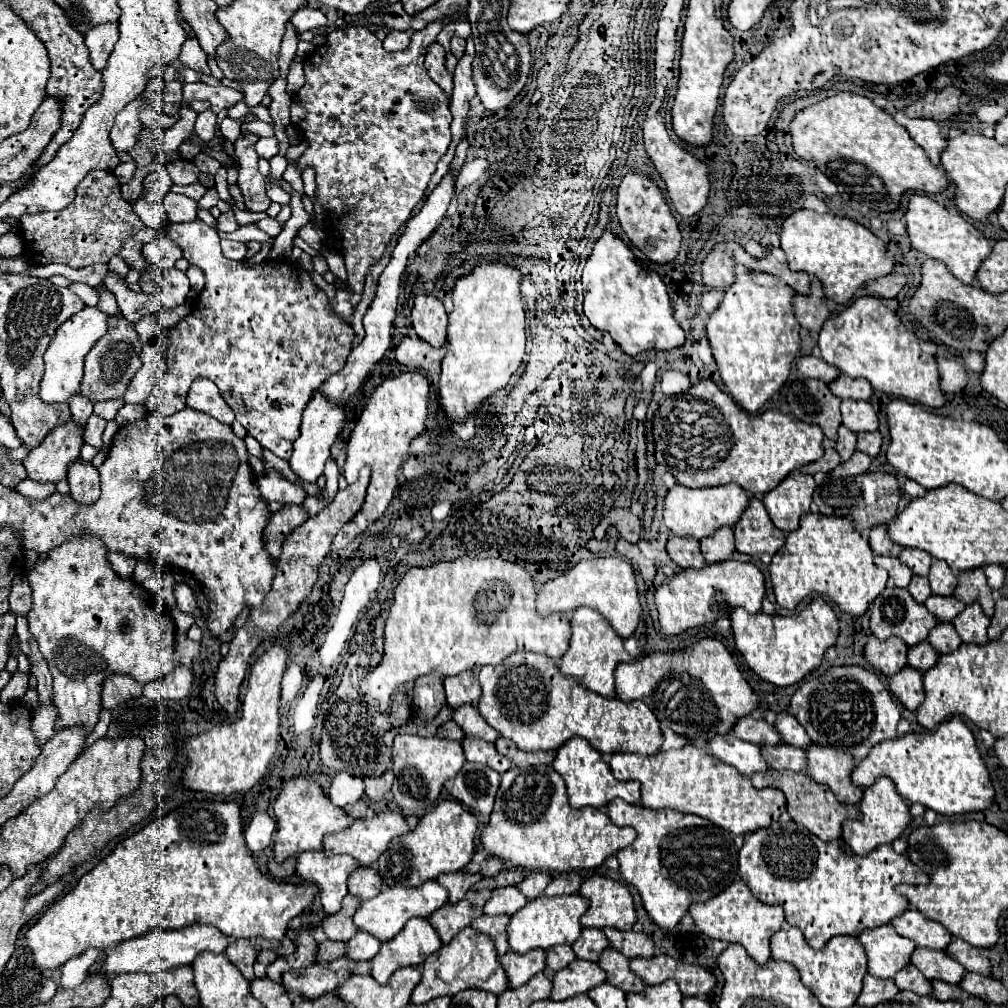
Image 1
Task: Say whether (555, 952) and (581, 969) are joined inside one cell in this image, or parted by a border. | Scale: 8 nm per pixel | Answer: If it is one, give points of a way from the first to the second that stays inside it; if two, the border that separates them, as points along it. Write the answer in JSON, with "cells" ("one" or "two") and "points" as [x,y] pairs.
{"cells":"two","points":[[551,974],[563,970],[566,966],[569,966],[575,959],[577,959]]}

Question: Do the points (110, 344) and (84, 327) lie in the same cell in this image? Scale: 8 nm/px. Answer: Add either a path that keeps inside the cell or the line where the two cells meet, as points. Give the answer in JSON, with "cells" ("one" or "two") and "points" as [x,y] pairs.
{"cells":"two","points":[[77,395],[84,375],[86,356],[96,345],[96,342],[99,342],[100,338],[107,334],[107,321],[109,317]]}

